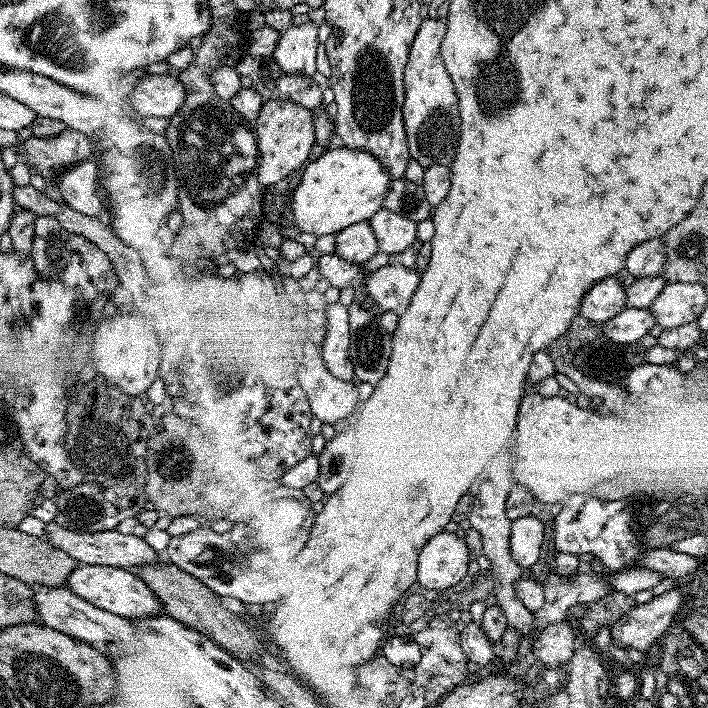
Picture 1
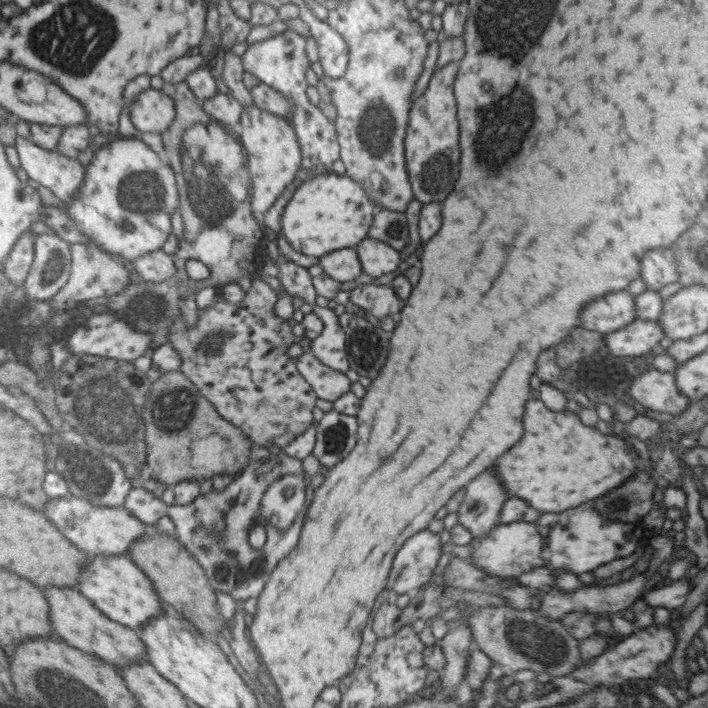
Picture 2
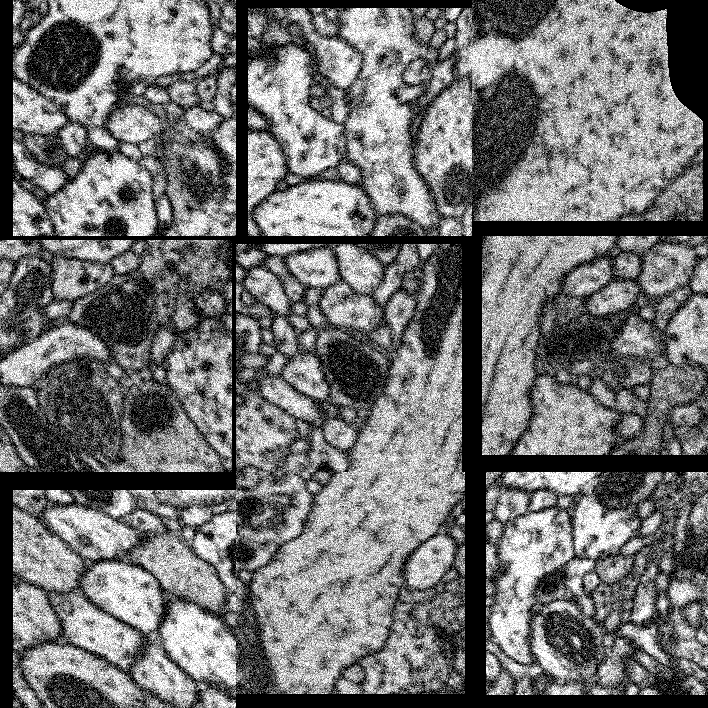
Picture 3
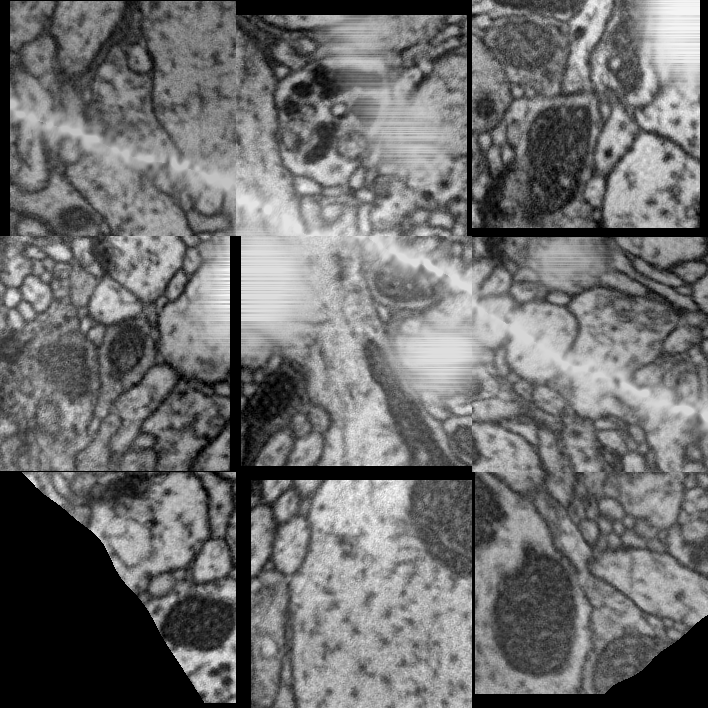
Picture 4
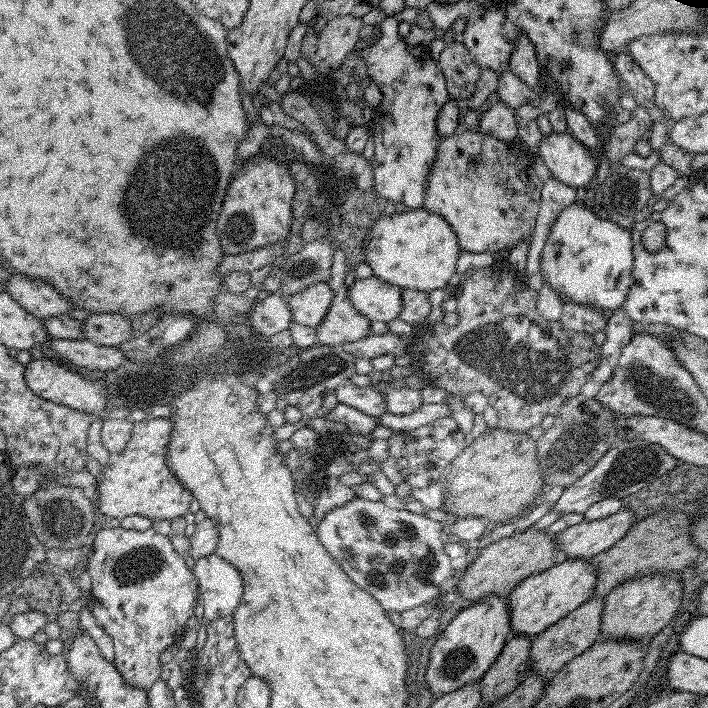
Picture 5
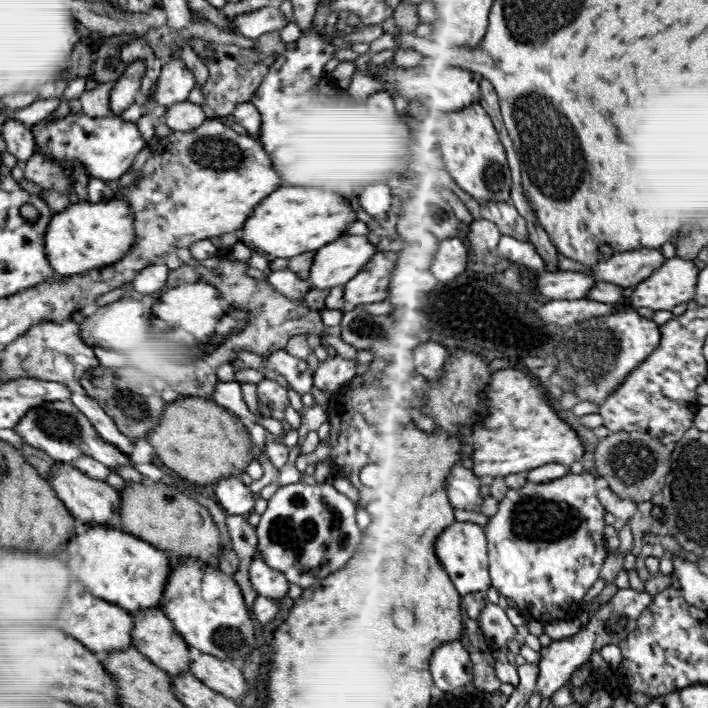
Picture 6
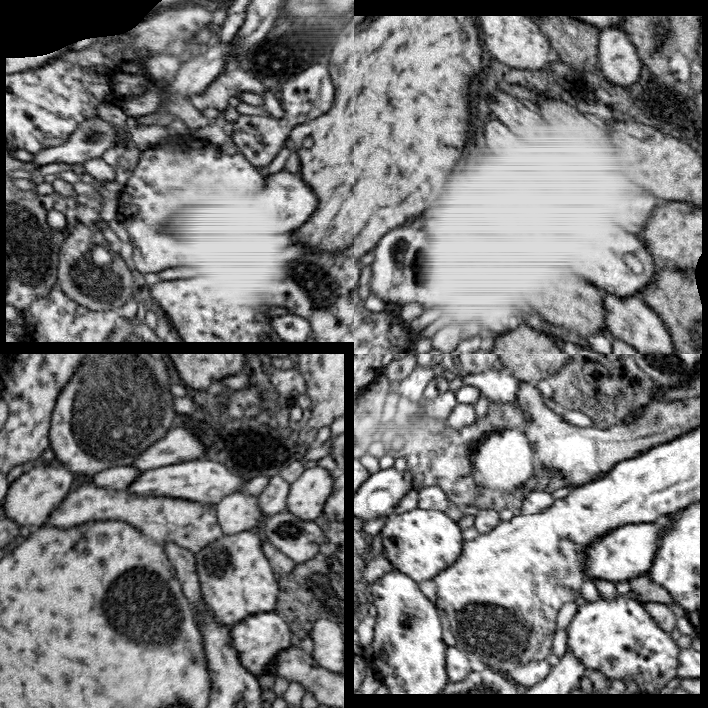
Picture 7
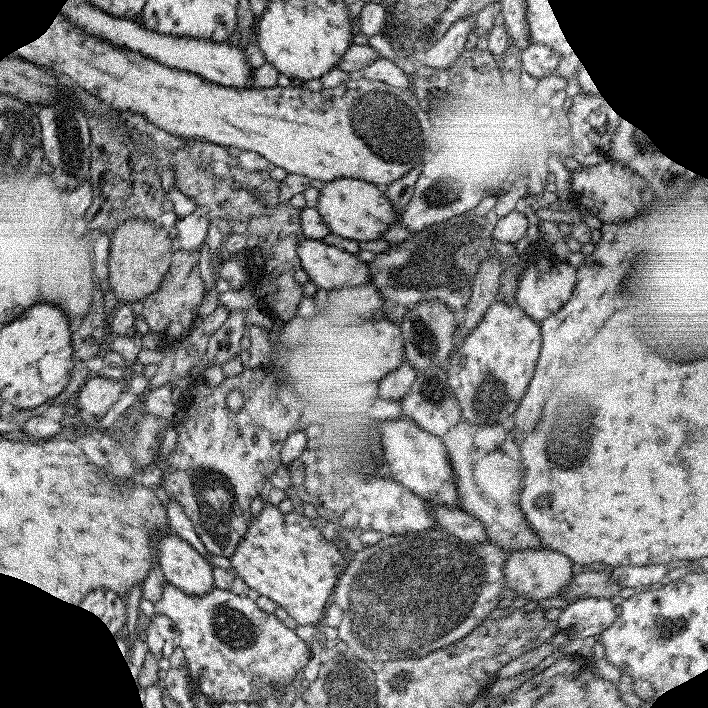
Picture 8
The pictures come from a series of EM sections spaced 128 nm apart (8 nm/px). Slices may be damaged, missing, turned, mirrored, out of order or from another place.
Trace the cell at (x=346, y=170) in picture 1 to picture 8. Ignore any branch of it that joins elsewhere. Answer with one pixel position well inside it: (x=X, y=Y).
(x=355, y=209)

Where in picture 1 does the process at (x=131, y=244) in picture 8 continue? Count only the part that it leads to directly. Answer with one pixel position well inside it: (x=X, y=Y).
(x=190, y=483)

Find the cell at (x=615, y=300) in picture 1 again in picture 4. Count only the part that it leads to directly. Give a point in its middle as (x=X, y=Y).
(x=305, y=452)

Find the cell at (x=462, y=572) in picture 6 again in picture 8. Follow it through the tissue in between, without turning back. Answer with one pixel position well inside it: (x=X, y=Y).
(x=184, y=567)

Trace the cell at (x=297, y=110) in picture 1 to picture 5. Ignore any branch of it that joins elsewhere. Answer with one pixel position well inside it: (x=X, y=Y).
(x=485, y=192)

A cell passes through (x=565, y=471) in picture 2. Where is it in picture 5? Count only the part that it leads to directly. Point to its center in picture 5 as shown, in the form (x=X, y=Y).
(x=137, y=481)

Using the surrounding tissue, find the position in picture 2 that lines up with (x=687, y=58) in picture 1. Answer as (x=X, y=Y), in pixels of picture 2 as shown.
(x=678, y=52)

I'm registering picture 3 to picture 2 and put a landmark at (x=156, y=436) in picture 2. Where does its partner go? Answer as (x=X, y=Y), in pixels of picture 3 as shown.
(x=139, y=451)

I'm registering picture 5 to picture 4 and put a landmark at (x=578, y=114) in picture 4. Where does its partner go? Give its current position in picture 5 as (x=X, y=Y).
(x=572, y=370)

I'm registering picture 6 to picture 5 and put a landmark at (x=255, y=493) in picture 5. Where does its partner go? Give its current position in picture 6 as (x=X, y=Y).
(x=413, y=457)

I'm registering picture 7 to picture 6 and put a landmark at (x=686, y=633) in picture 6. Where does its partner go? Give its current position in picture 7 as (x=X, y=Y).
(x=16, y=120)

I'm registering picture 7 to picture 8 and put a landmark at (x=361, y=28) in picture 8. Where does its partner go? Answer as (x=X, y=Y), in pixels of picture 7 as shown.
(x=596, y=679)

